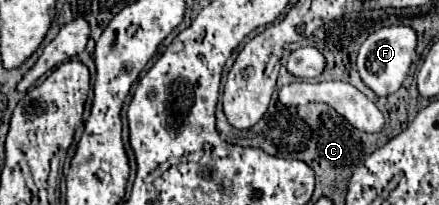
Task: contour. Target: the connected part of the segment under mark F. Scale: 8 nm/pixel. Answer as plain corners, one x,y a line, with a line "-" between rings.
391,25
391,27
383,27
383,29
371,33
367,37
367,41
361,45
359,55
357,55
357,69
359,69
363,83
377,97
387,97
387,95
395,93
411,69
415,47
417,47
417,35
411,27

